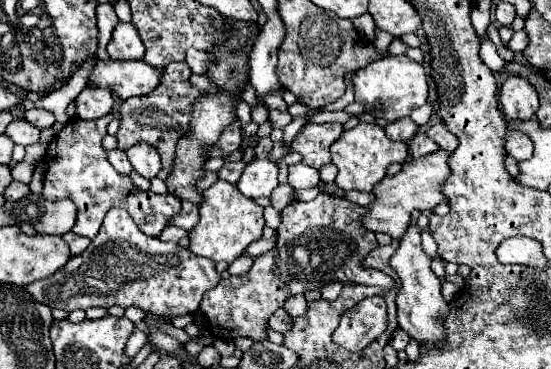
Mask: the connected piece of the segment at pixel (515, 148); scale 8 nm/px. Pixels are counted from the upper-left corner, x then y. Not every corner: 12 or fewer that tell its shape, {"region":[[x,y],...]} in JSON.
{"region":[[507,131],[505,149],[515,161],[533,157],[525,133]]}

